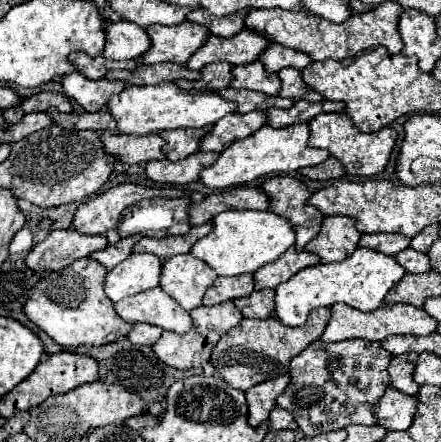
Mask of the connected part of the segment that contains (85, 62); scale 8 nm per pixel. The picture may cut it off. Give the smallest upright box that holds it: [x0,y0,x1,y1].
[72,54,138,80]

